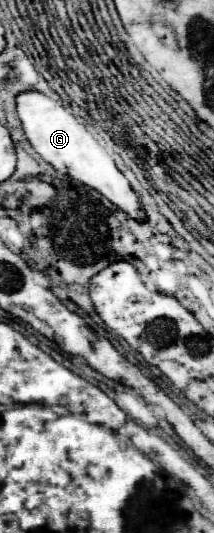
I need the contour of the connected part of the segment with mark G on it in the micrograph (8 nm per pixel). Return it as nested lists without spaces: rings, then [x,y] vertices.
[[[28,90],[16,96],[16,112],[30,146],[48,164],[52,164],[58,172],[94,188],[96,192],[106,196],[112,204],[116,204],[120,210],[124,210],[130,218],[146,220],[136,192],[130,188],[124,174],[116,168],[114,158],[110,154],[104,154],[104,148],[94,140],[94,136],[86,130],[86,126],[78,122],[60,102],[48,98],[42,92]]]

